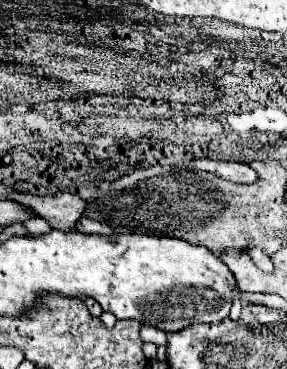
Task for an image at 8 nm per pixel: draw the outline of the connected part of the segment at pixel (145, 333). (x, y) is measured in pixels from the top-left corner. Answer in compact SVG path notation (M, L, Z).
M142 327L142 341L152 341L156 345L166 345L166 333L156 329L156 327Z

